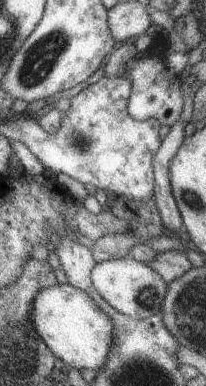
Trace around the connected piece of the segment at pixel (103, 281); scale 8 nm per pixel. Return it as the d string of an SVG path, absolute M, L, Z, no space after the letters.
M131 257L105 260L92 269L91 279L96 292L107 303L134 320L142 320L162 311L162 301L168 290L168 283L151 266L133 260Z

